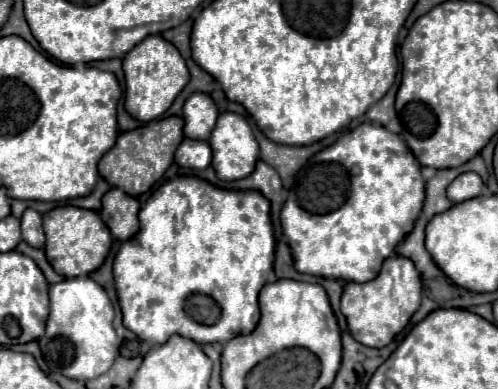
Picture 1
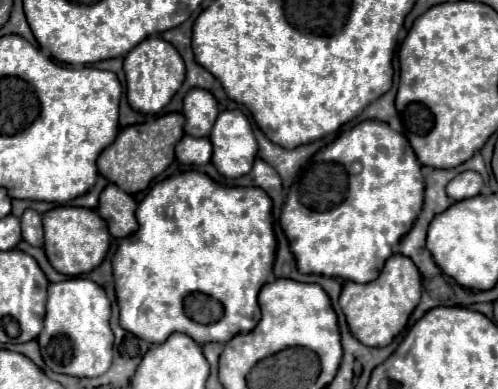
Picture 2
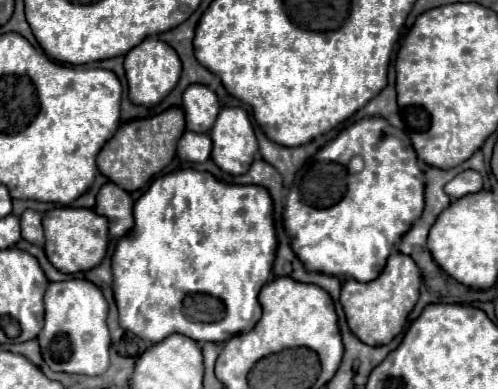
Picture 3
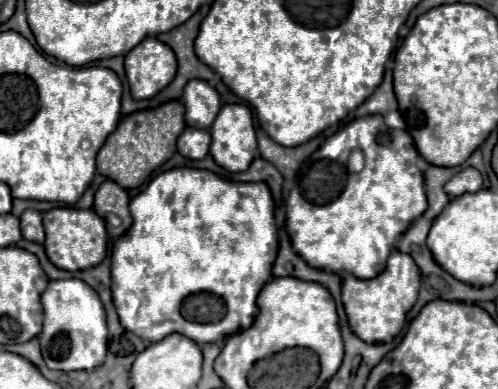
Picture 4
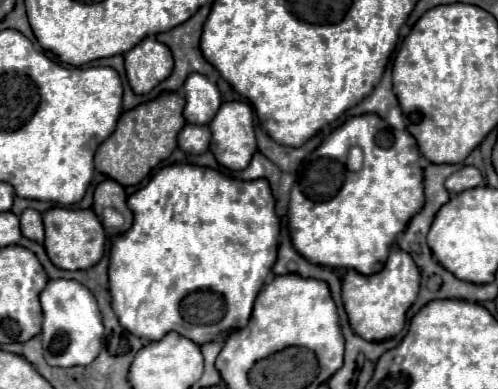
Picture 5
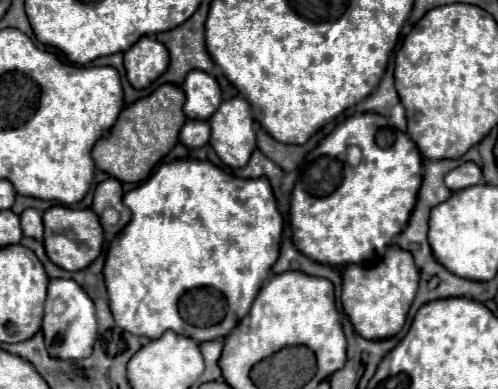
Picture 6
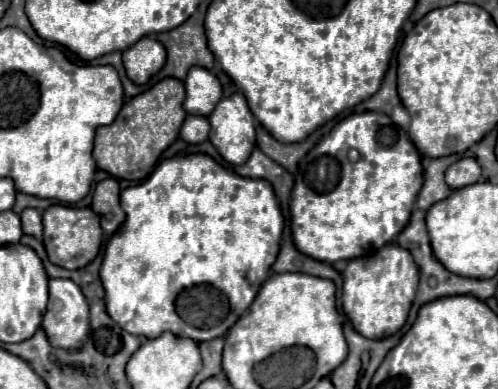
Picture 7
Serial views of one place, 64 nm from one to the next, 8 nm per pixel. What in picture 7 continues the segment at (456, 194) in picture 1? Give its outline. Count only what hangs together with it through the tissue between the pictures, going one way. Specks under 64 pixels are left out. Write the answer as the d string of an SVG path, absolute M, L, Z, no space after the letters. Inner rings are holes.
M462 158L446 170L446 184L452 190L464 188L468 184L476 184L476 182L480 182L480 178L482 178L480 166L474 158Z

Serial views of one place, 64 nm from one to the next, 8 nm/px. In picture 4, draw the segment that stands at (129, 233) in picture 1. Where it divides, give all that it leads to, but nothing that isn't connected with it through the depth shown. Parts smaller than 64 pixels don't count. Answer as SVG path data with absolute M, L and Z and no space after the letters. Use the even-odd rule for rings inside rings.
M106 180L98 192L96 192L96 198L94 198L94 210L98 216L106 216L106 214L116 214L120 216L122 220L122 226L118 228L110 228L110 236L112 238L118 238L122 236L130 226L132 226L132 216L130 216L130 196L124 188L120 188L116 182L112 180Z

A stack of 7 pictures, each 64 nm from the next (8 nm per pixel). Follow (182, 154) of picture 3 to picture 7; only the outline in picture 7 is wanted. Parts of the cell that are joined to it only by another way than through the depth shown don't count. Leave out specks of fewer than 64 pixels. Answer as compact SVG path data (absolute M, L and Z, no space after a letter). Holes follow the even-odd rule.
M186 116L182 128L180 128L180 138L188 144L200 144L208 138L210 124L208 118L204 116Z

